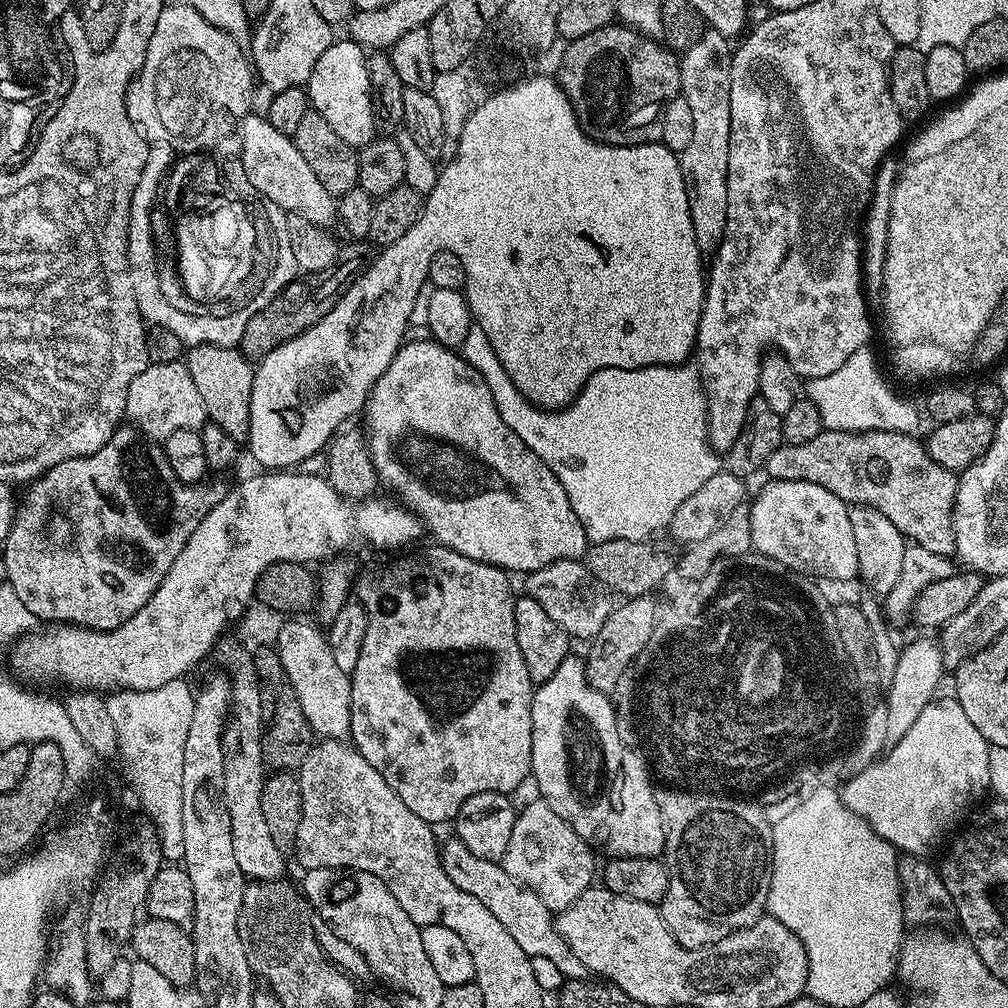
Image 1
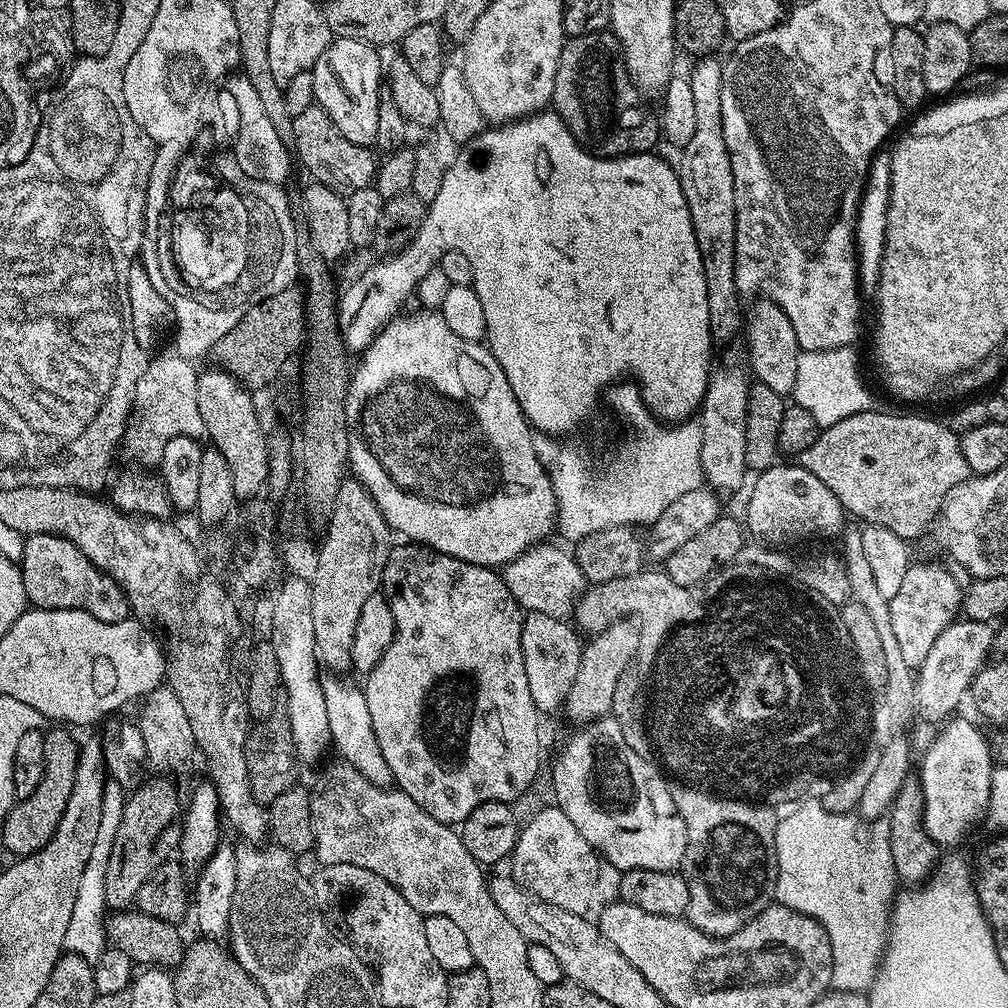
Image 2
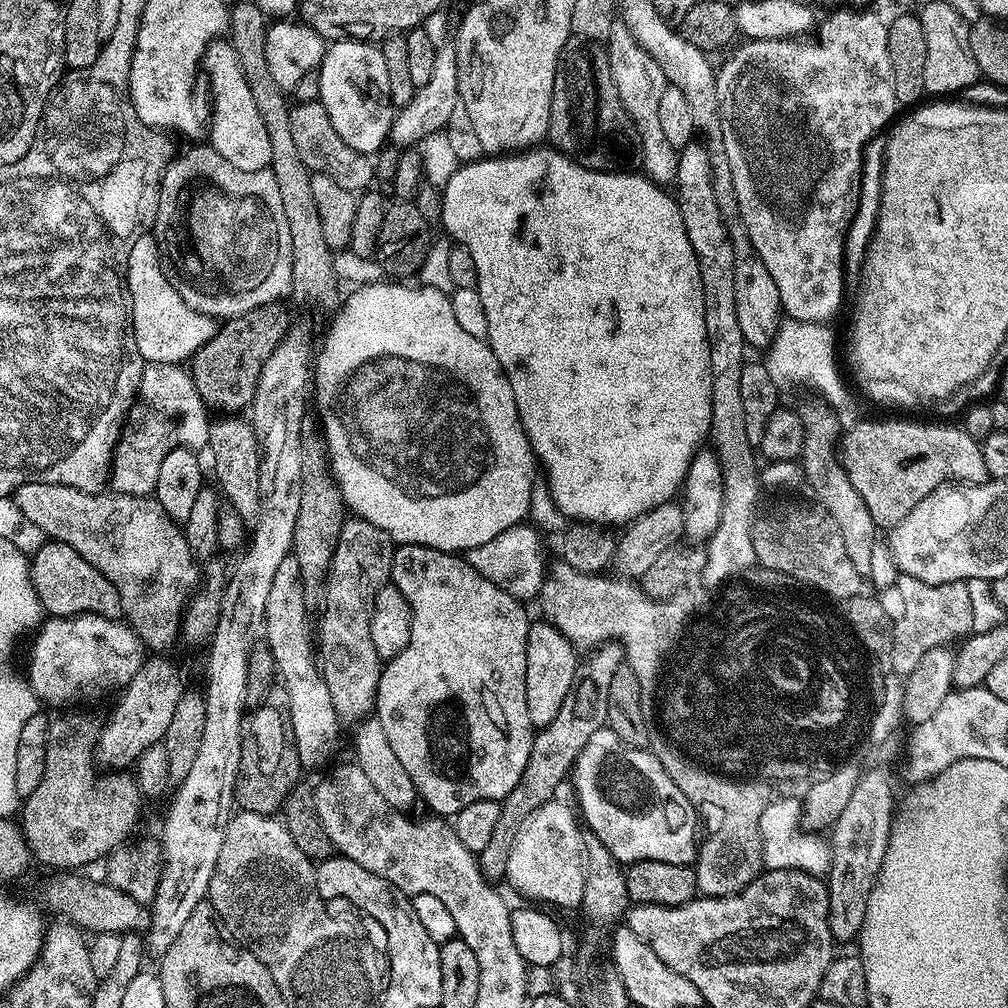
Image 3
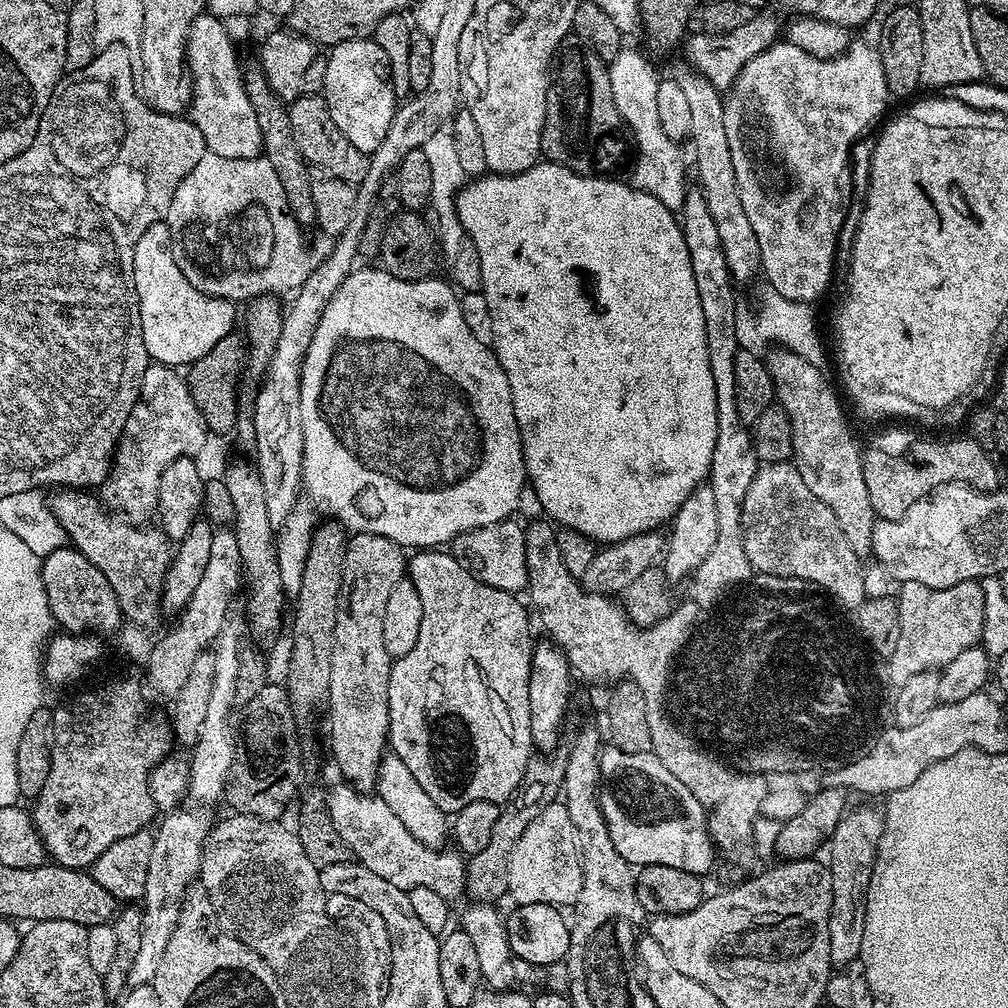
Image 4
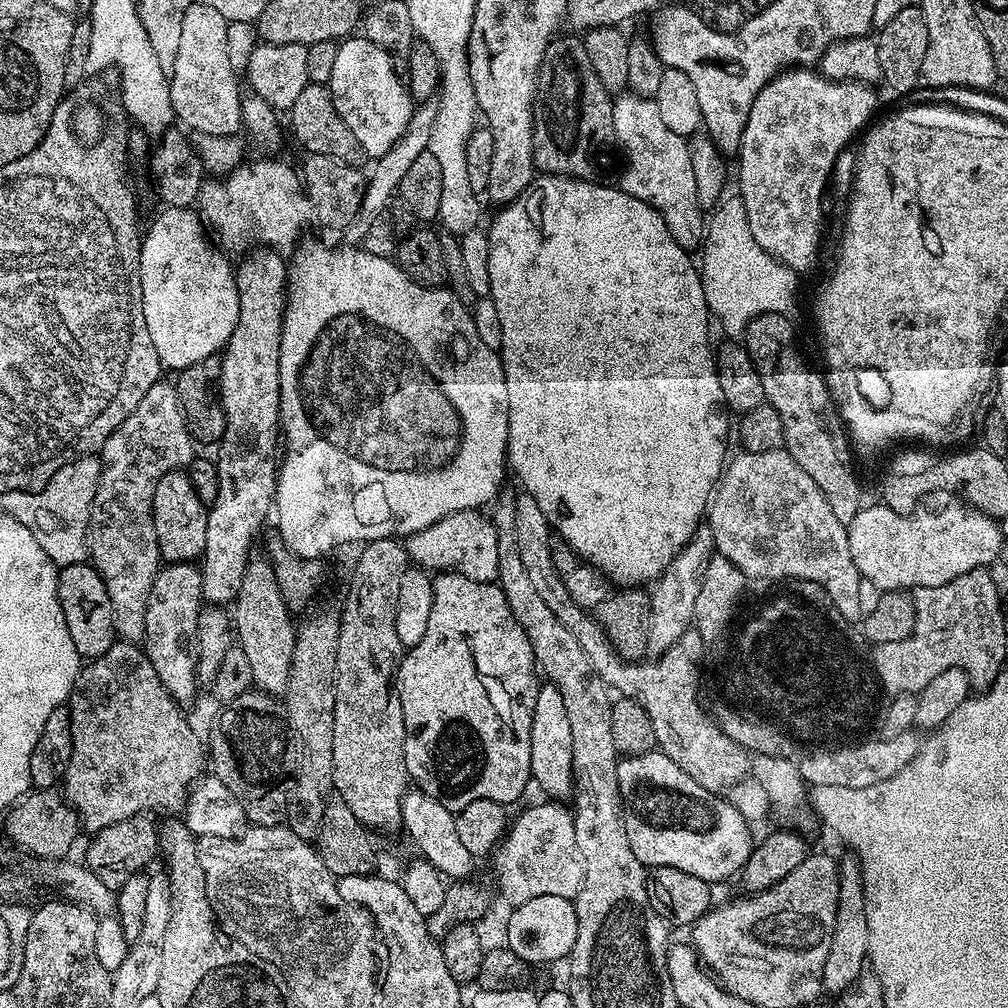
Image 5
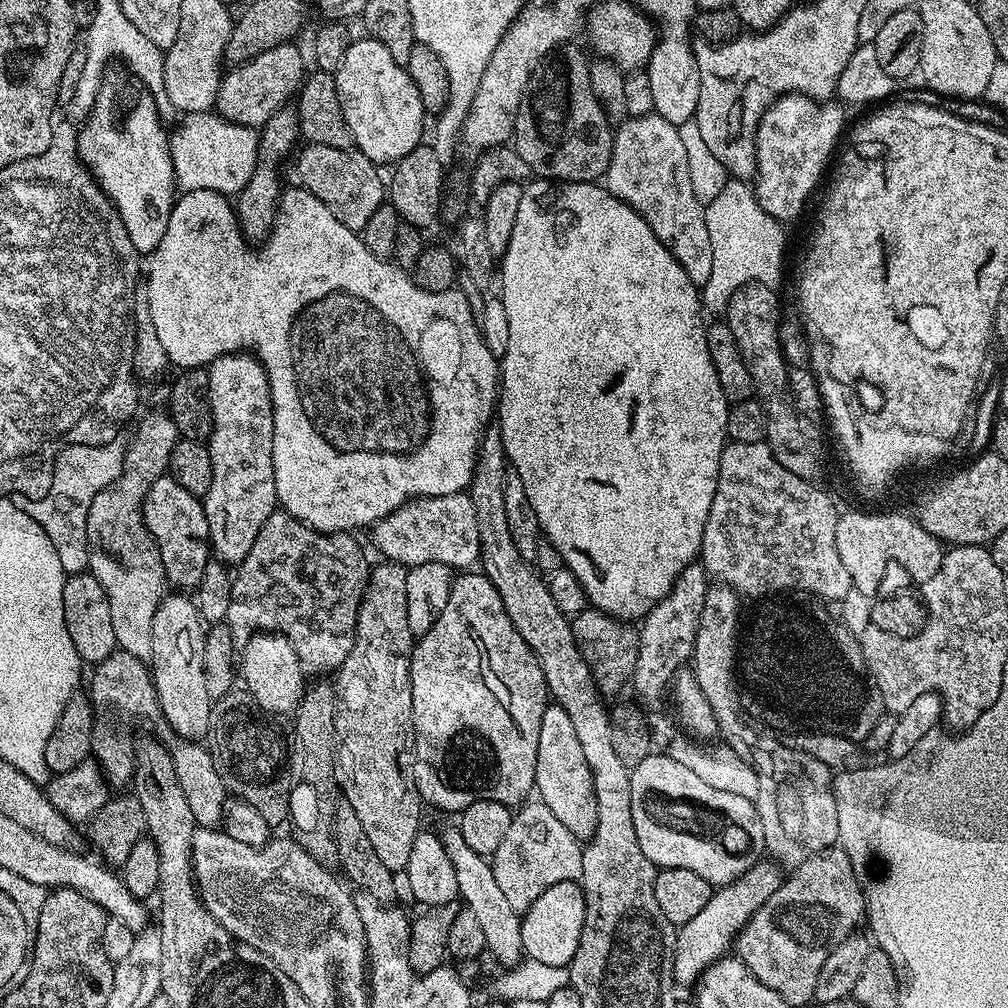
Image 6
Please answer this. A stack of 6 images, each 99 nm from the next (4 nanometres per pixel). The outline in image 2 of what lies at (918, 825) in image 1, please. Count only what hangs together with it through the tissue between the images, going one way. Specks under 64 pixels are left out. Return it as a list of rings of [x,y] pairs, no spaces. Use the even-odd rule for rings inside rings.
[[[954,719],[943,725],[945,728],[933,738],[920,760],[918,791],[922,797],[924,829],[938,846],[962,839],[980,812],[982,816],[991,796],[994,752],[990,740],[970,721]]]

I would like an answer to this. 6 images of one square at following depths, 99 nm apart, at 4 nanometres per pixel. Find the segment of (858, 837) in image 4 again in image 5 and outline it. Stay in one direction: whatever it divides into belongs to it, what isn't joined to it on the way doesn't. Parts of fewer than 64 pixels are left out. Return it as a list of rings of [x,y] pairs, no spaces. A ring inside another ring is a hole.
[[[844,854],[848,856],[839,857],[838,867],[840,869],[840,889],[838,890],[838,910],[836,911],[836,921],[834,922],[834,934],[832,935],[832,941],[830,942],[830,954],[826,954],[826,966],[822,966],[822,978],[818,981],[819,987],[824,988],[828,992],[835,992],[835,994],[841,994],[849,988],[850,985],[858,979],[861,972],[865,971],[868,964],[868,947],[870,946],[870,926],[866,922],[866,898],[864,897],[864,887],[862,886],[862,870],[860,864],[856,861],[855,855]]]

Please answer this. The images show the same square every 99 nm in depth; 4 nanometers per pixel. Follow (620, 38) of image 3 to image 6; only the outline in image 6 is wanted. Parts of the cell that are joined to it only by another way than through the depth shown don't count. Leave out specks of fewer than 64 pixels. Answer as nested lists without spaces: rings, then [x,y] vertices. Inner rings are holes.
[[[655,114],[623,121],[615,129],[610,166],[602,180],[614,198],[646,218],[646,226],[654,230],[658,242],[690,274],[690,282],[702,286],[710,279],[714,249],[710,246],[710,230],[706,230],[705,205],[696,199],[690,186],[689,163],[677,125]]]

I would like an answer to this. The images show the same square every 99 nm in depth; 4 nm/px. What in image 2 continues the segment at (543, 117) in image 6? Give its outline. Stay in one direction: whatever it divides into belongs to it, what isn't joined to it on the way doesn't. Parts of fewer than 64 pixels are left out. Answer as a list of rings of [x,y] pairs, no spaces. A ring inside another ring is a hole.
[[[605,30],[603,32],[586,34],[585,36],[573,36],[565,39],[564,49],[561,50],[560,57],[558,58],[558,70],[554,74],[554,90],[552,91],[551,107],[554,109],[556,115],[560,116],[564,125],[568,127],[570,134],[587,152],[592,153],[594,156],[607,156],[609,158],[613,156],[633,156],[639,152],[652,152],[653,149],[655,149],[656,139],[659,141],[662,133],[655,119],[648,120],[644,124],[644,108],[640,105],[640,99],[642,99],[642,93],[640,89],[632,83],[632,79],[629,78],[620,50],[620,44],[616,41],[611,31]]]

